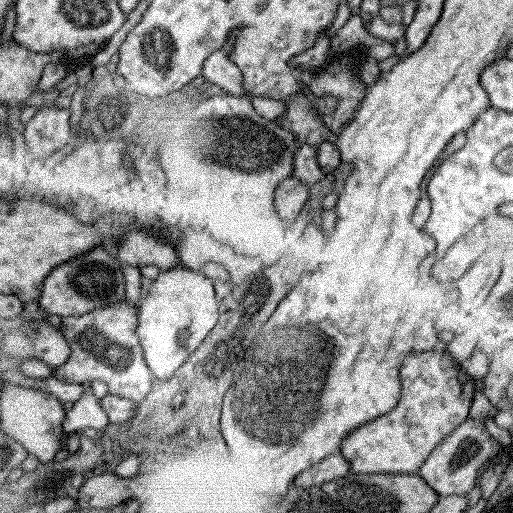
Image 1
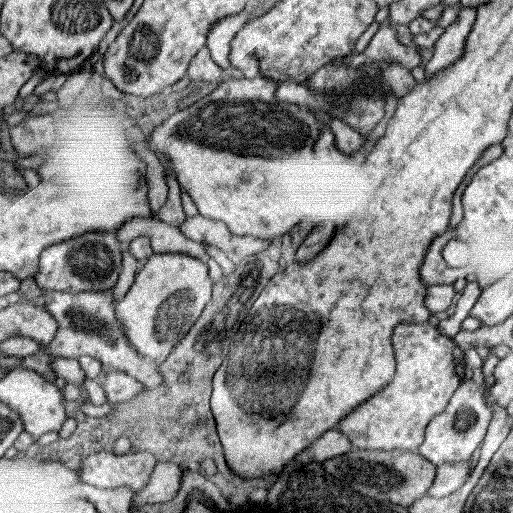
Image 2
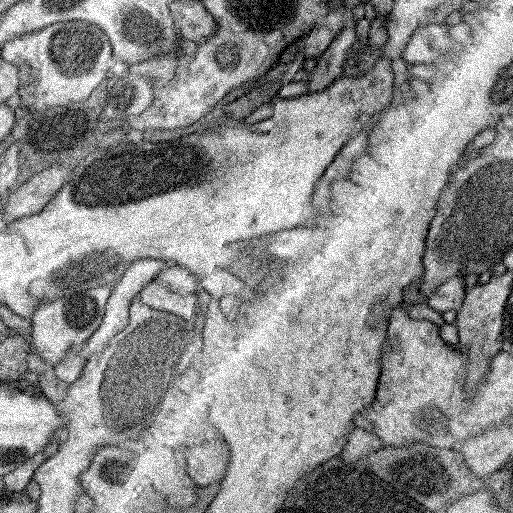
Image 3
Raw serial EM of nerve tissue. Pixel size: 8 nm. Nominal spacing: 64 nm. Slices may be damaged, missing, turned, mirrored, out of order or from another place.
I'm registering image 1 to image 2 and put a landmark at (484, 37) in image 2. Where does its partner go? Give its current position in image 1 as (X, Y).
(452, 28)

